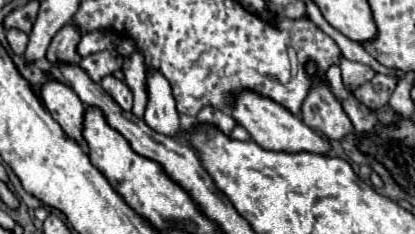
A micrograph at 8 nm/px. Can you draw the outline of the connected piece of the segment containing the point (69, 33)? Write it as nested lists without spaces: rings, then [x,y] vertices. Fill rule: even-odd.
[[[72,22],[62,26],[58,30],[58,34],[52,38],[50,42],[50,48],[48,48],[48,54],[46,58],[54,64],[54,62],[74,62],[78,52],[78,40],[82,38],[82,32],[80,28],[76,28]]]

